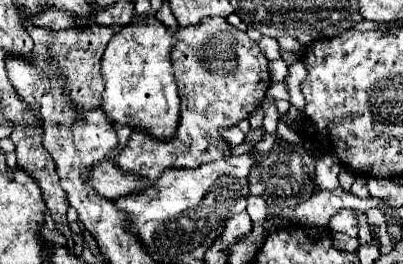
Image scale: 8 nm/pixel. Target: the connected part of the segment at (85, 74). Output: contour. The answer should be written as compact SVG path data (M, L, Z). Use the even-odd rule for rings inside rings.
M92 23L84 35L42 35L42 29L30 27L30 37L34 39L34 57L42 59L58 59L58 65L62 67L62 79L66 79L66 87L70 87L70 99L78 103L78 107L96 107L102 105L102 91L104 91L104 79L100 75L100 61L102 51L106 49L106 43L112 39L110 27L100 27Z

